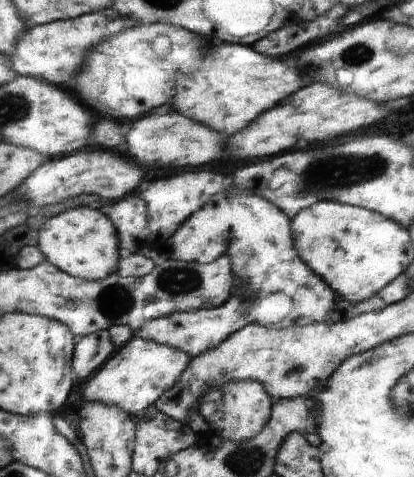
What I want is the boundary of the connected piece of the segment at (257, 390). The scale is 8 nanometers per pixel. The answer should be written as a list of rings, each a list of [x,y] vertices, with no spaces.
[[[257,380],[226,382],[221,387],[209,391],[201,400],[198,411],[208,422],[209,432],[226,440],[250,440],[258,436],[272,418],[274,400]]]

